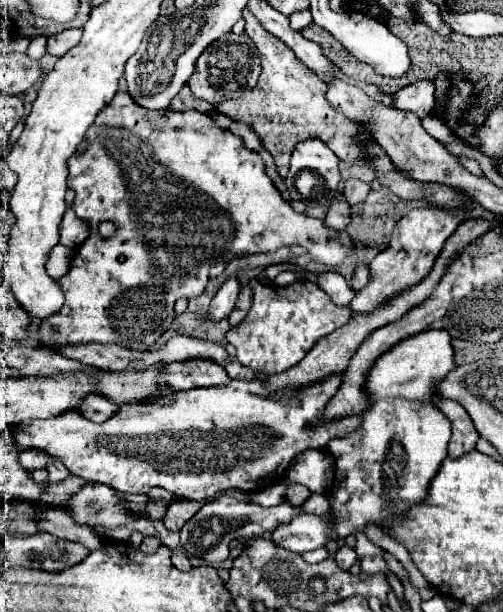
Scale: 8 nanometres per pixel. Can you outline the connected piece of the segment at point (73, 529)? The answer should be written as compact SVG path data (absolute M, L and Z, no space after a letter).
M42 508L42 514L38 518L38 528L42 532L84 544L92 552L104 548L104 536L98 536L98 532L90 532L86 524L74 524L74 520L70 520L70 514L62 508Z

